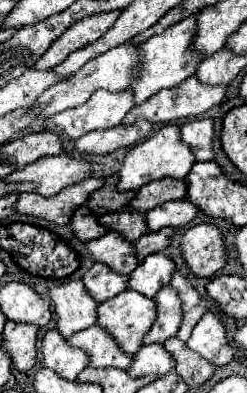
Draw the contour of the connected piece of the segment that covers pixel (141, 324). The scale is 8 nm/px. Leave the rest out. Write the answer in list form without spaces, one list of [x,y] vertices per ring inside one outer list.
[[[127,289],[103,301],[97,313],[97,325],[105,327],[119,341],[117,345],[133,357],[143,347],[143,337],[157,317],[157,307],[153,299]]]

